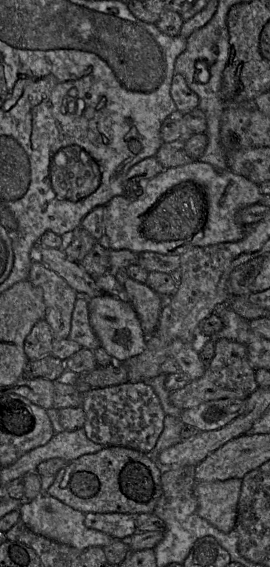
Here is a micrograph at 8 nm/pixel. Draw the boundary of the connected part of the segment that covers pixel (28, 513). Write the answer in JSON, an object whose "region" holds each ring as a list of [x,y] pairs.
{"region":[[[40,494],[31,501],[24,501],[19,512],[22,522],[34,533],[77,549],[105,547],[115,540],[106,533],[86,527],[83,512],[73,509],[48,494]]]}

